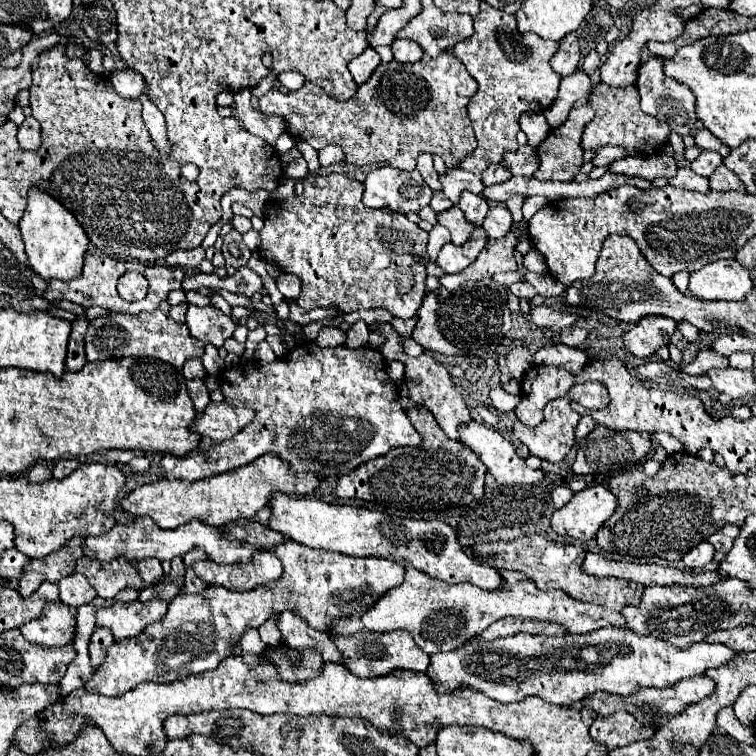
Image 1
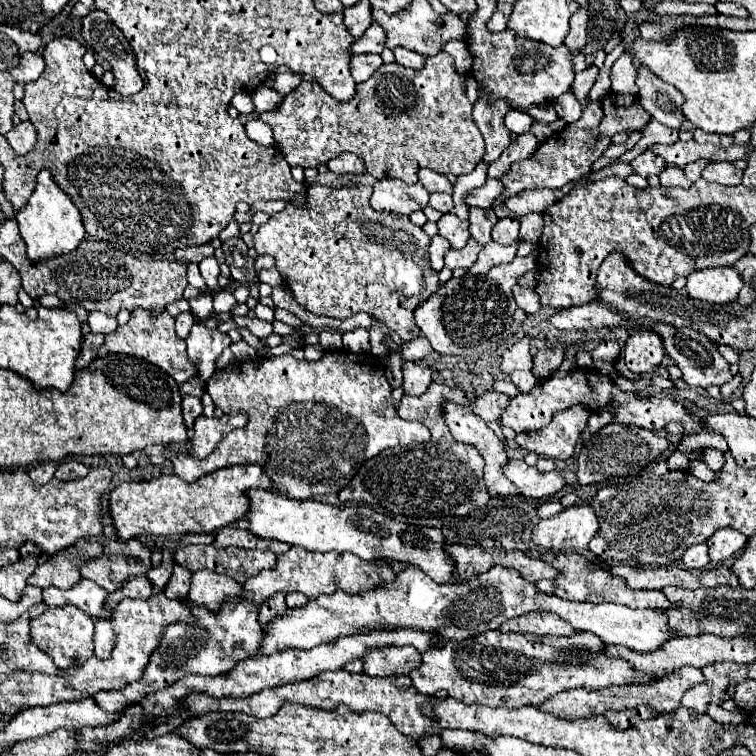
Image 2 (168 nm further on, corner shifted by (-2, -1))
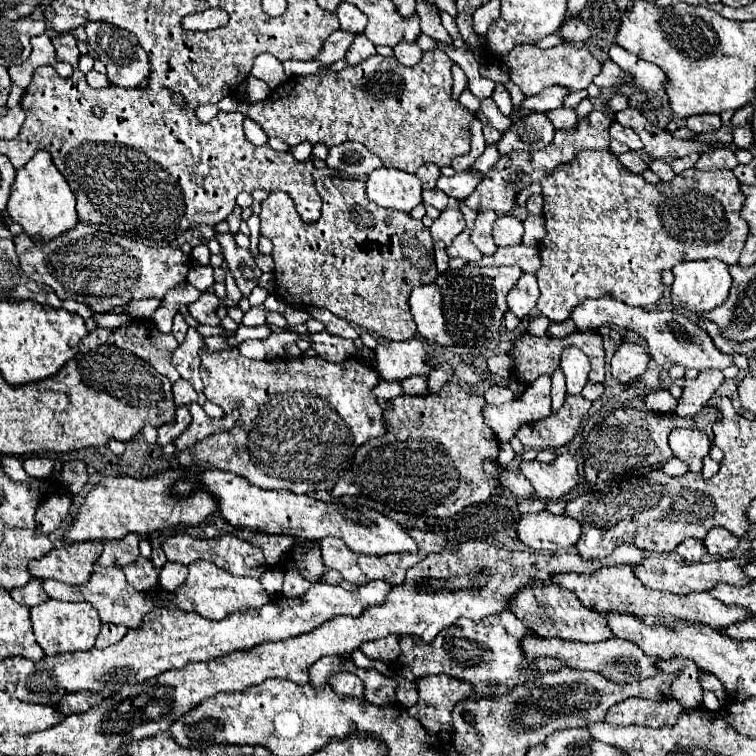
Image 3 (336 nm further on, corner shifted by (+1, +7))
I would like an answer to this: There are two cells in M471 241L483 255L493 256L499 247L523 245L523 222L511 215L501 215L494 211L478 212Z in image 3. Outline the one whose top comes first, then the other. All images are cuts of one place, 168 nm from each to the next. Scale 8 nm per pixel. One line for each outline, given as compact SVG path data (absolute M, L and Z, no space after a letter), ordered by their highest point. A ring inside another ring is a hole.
M494 211L478 212L478 217L475 219L471 241L483 255L493 256L499 250L493 239L493 225L497 215Z
M497 215L493 225L493 239L498 247L523 245L523 222L511 215Z

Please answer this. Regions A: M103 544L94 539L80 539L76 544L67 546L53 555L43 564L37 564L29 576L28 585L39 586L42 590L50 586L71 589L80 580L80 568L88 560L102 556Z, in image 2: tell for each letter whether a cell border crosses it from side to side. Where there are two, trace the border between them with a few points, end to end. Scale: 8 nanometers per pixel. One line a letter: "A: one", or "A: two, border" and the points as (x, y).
A: one

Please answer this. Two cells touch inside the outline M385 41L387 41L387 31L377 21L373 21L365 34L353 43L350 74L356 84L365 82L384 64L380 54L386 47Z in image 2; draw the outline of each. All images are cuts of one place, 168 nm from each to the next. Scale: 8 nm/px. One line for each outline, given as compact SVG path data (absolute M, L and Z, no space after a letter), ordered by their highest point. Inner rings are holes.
M373 21L368 30L361 36L361 38L356 39L351 47L352 54L381 54L385 46L385 41L387 41L387 31L383 26L380 26L377 21Z
M352 54L350 61L352 80L356 84L365 82L382 64L383 59L379 54Z

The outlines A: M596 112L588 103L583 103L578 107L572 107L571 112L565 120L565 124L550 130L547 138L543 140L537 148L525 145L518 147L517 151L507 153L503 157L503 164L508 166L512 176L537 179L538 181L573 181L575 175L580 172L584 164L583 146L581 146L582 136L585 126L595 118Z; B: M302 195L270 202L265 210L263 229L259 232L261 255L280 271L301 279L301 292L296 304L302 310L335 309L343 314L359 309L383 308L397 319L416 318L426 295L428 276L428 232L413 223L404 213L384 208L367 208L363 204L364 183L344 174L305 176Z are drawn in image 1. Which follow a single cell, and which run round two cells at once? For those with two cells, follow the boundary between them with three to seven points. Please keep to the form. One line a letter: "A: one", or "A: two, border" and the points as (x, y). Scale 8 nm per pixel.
A: two, border (536, 148), (538, 165), (532, 173), (533, 176)
B: one

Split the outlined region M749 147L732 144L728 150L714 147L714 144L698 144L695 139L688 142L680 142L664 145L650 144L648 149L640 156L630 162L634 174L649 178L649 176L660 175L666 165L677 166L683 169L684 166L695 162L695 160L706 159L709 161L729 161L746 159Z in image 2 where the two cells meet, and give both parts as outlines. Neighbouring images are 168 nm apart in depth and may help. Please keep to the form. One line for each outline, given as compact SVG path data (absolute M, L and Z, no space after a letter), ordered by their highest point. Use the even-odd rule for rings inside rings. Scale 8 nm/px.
M693 139L688 142L678 141L670 145L650 144L648 149L653 152L654 156L663 158L666 165L673 165L683 169L690 162L695 162L695 160L699 159L729 161L731 163L734 160L746 159L749 147L732 144L728 150L723 150L719 149L719 147L714 147L714 144L698 144Z
M647 149L643 154L637 156L630 162L634 174L643 176L643 178L649 178L649 176L660 175L665 170L666 162L660 156L654 156L653 152Z

